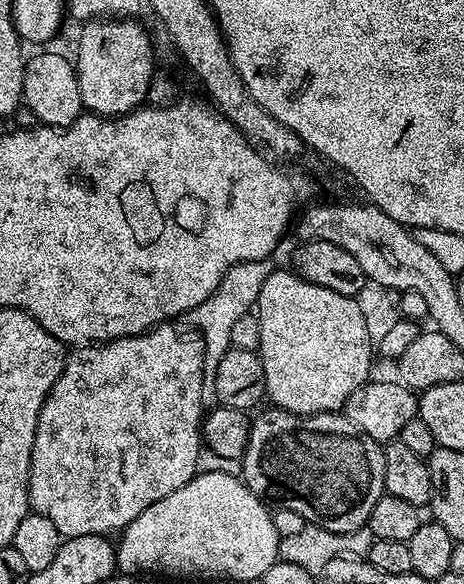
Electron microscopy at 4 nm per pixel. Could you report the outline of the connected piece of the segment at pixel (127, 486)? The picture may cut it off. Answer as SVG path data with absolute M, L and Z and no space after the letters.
M165 323L147 333L141 333L138 337L119 337L117 341L105 341L103 343L76 347L67 354L62 375L58 375L58 379L54 383L54 387L50 391L50 395L46 399L42 411L38 415L38 427L34 435L34 451L32 452L32 462L30 463L30 471L28 472L28 504L31 512L38 515L46 515L50 519L50 523L54 523L54 527L58 527L61 538L67 539L69 537L77 537L78 535L112 535L112 532L115 534L117 531L122 531L131 521L138 519L138 515L142 515L142 511L146 511L146 507L158 503L158 499L166 499L166 495L178 491L178 487L190 483L193 477L196 476L198 455L202 448L202 408L199 400L202 394L202 379L204 378L204 341L199 333L195 331L179 333L178 330L171 329L170 326L171 324Z

